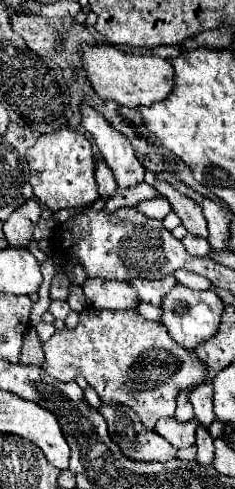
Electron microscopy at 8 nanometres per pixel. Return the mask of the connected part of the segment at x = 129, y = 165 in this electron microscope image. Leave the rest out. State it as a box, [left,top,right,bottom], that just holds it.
[81,104,145,190]

